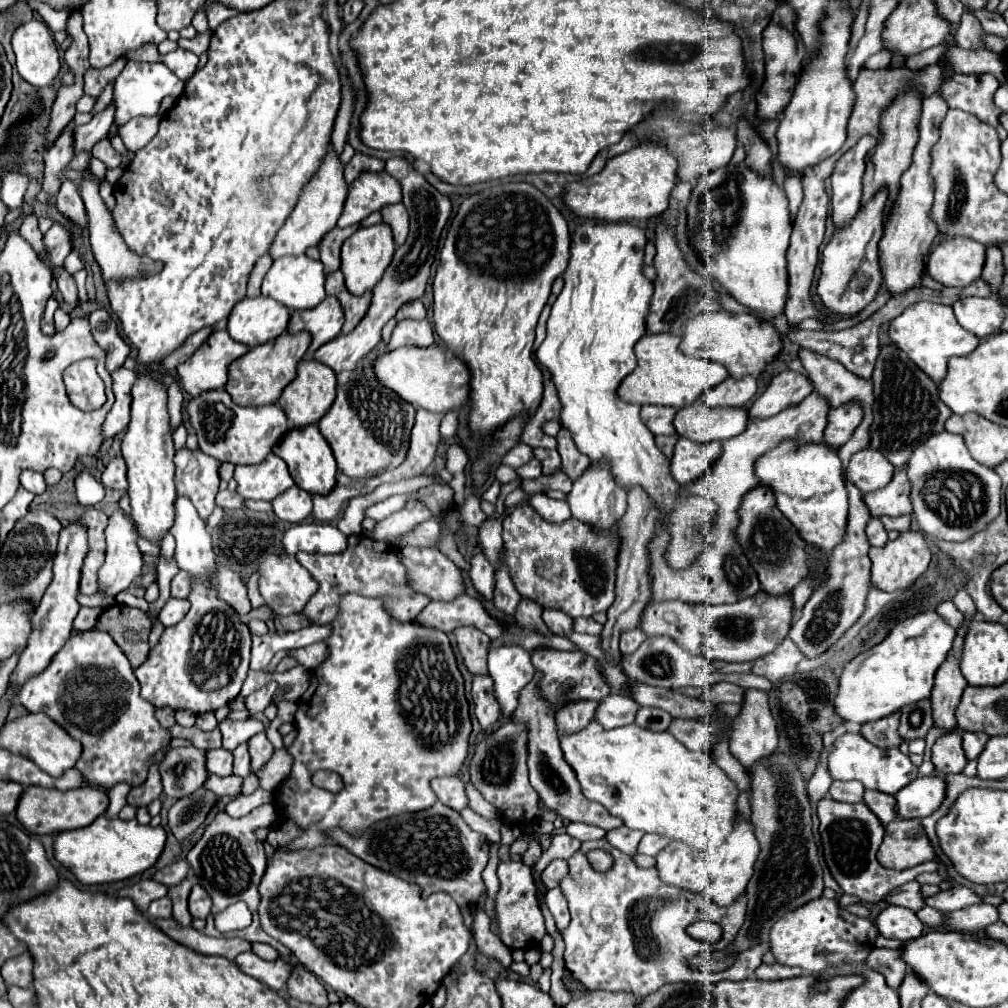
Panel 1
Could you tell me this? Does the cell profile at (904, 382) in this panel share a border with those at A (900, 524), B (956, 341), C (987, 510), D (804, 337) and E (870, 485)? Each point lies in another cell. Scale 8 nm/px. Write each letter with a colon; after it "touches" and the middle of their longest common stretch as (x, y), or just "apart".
A: apart
B: touches (913, 362)
C: touches (921, 443)
D: touches (875, 362)
E: touches (884, 456)

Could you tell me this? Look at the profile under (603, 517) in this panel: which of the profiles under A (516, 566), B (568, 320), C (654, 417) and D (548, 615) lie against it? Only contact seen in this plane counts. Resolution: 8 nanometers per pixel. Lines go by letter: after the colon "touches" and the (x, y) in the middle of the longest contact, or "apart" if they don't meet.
A: touches (591, 524)
B: touches (611, 472)
C: apart
D: apart

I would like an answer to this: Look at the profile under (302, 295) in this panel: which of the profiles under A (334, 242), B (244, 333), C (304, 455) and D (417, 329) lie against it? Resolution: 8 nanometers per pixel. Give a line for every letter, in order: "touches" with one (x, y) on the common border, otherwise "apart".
A: touches (322, 266)
B: touches (277, 301)
C: apart
D: apart

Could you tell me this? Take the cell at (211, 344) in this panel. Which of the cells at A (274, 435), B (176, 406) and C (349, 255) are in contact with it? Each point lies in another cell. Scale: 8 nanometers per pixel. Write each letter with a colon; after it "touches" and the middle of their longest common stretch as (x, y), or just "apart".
A: touches (208, 392)
B: touches (178, 382)
C: apart

